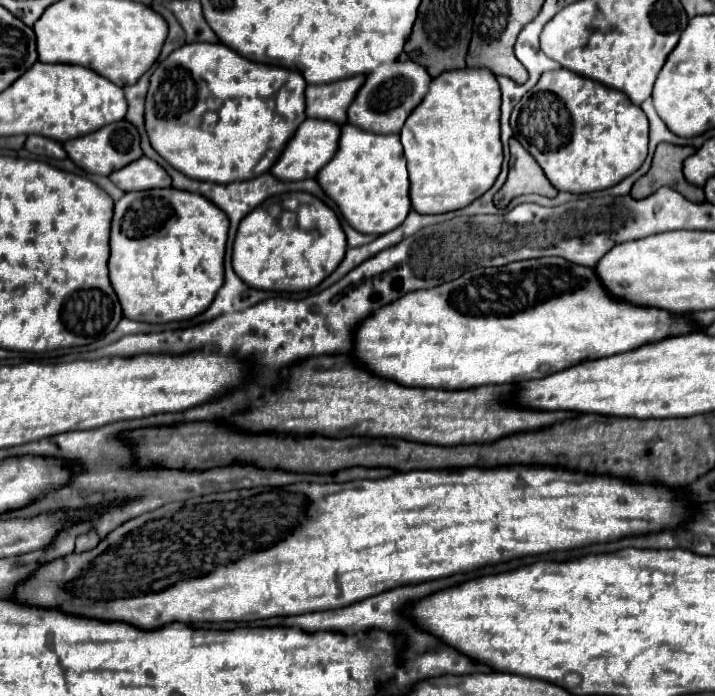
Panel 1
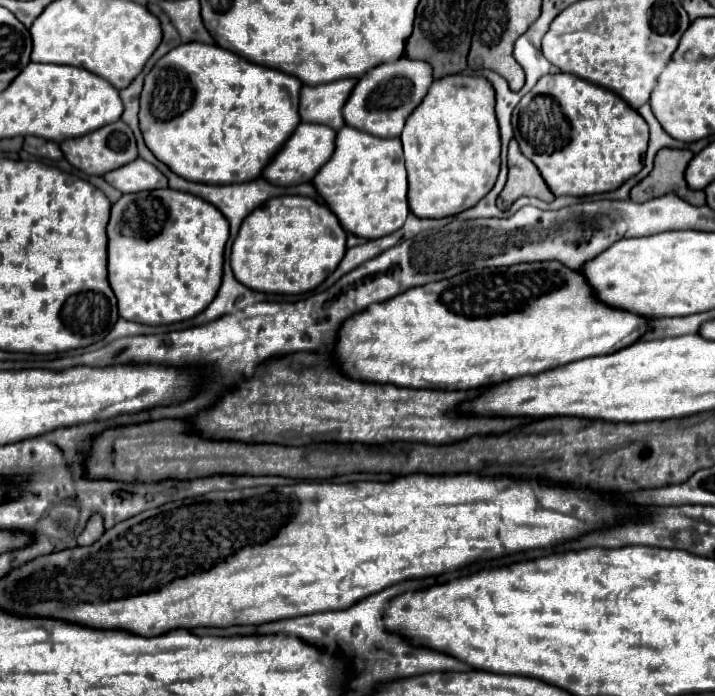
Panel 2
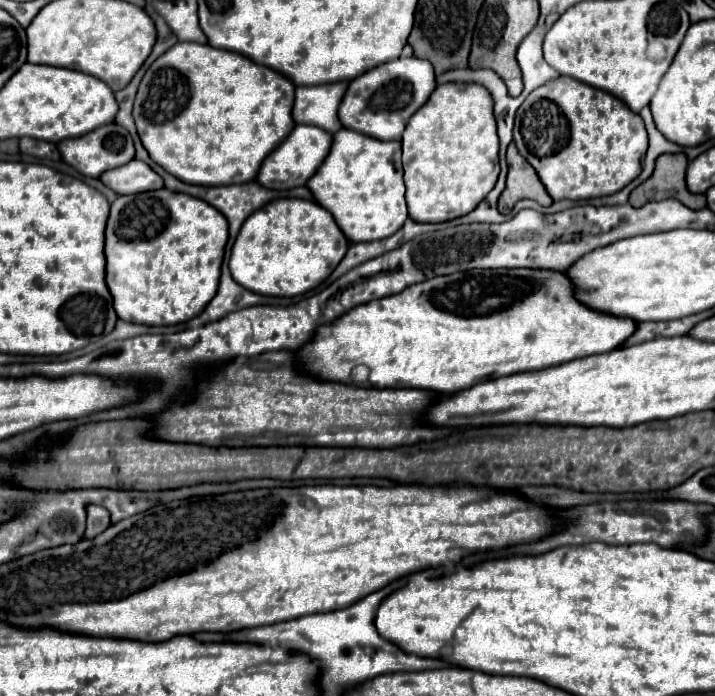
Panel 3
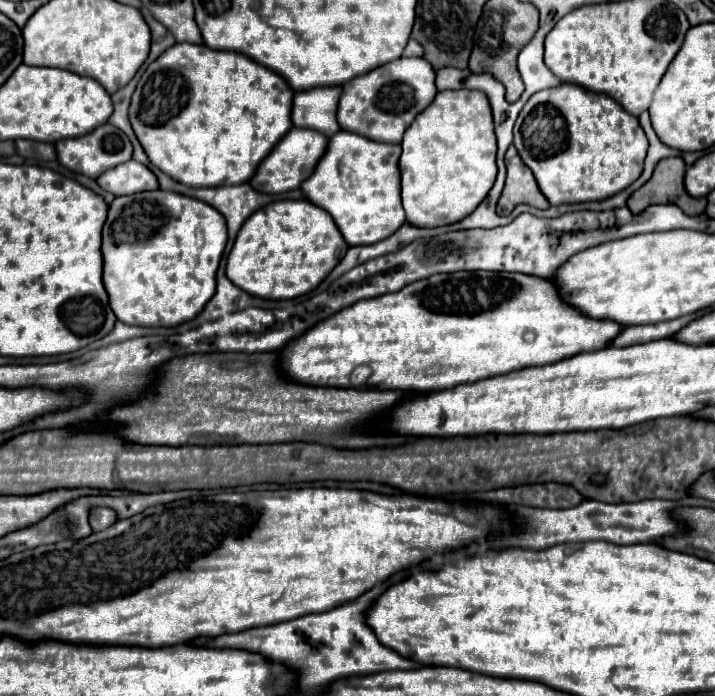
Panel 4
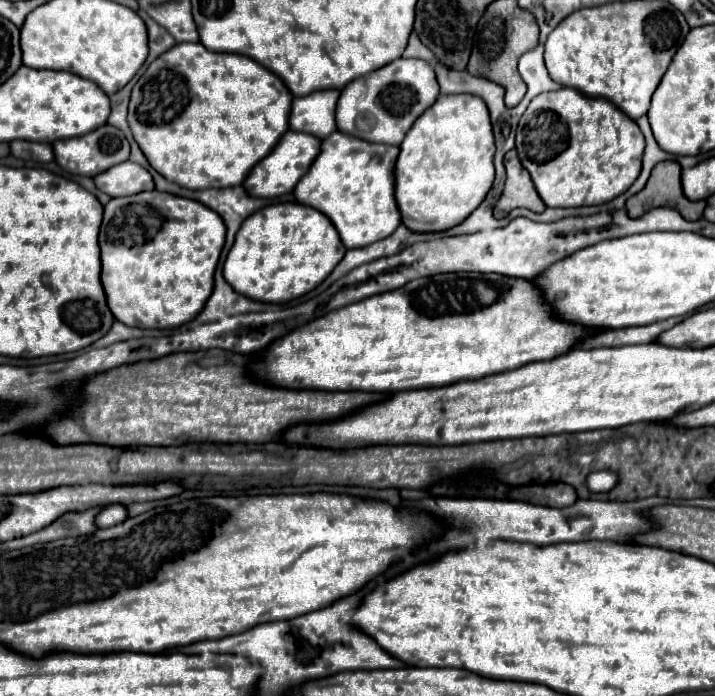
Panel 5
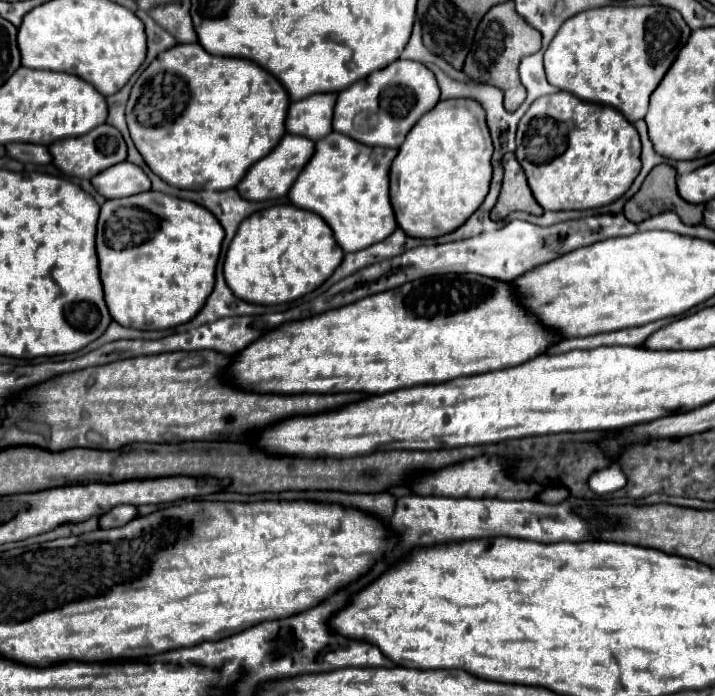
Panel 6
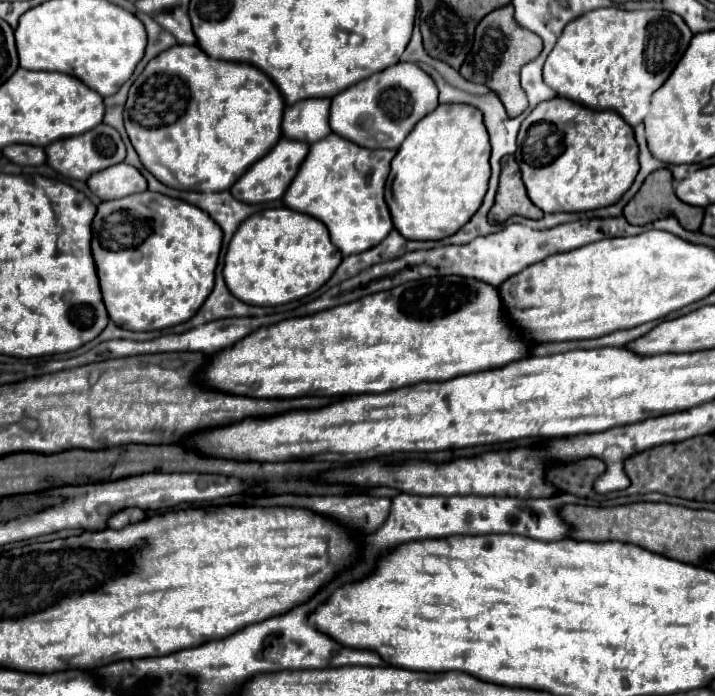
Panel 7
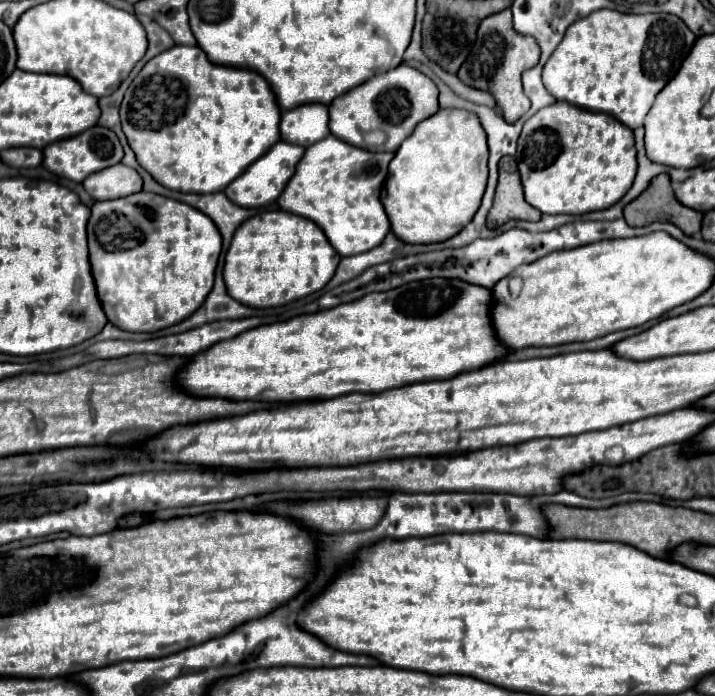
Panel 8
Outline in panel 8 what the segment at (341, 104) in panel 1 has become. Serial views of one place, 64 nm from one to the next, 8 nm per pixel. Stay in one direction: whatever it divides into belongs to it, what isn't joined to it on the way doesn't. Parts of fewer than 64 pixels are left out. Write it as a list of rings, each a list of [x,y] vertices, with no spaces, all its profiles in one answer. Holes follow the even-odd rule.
[[[304,104],[286,110],[280,120],[280,140],[308,148],[328,136],[328,108],[324,104]]]

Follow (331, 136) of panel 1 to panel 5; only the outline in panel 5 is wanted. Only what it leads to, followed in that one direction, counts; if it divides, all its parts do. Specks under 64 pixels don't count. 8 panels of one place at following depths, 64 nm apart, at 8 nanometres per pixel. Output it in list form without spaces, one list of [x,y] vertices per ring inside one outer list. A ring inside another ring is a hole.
[[[288,130],[280,138],[280,144],[276,144],[276,148],[264,160],[260,160],[256,168],[252,168],[252,172],[248,174],[248,180],[242,186],[248,188],[252,196],[260,196],[260,198],[276,198],[276,196],[288,194],[294,190],[294,186],[304,176],[304,172],[308,172],[312,160],[318,156],[318,150],[320,150],[320,140],[316,136]]]

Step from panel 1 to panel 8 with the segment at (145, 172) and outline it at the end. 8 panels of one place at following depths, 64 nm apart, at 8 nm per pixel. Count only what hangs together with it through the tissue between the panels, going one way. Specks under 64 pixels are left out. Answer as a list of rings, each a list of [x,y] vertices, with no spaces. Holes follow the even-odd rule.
[[[114,164],[112,168],[104,168],[94,176],[88,176],[88,180],[84,180],[82,186],[94,200],[112,200],[140,192],[142,178],[134,168]]]

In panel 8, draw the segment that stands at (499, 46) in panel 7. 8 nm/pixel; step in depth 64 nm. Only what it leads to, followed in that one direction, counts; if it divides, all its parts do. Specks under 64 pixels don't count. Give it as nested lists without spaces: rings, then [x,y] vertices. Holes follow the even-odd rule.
[[[502,10],[498,14],[488,16],[480,28],[476,44],[466,58],[466,62],[458,70],[458,78],[472,88],[486,90],[494,96],[498,108],[502,110],[502,116],[506,122],[516,122],[522,114],[528,112],[530,100],[522,92],[522,72],[530,70],[540,60],[540,48],[536,46],[536,40],[530,36],[522,36],[512,28],[512,12]]]

